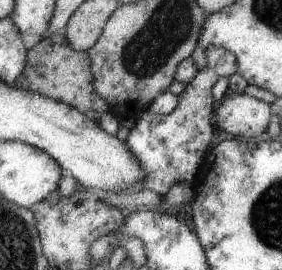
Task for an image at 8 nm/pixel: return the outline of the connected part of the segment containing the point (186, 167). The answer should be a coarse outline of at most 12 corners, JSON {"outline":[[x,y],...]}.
{"outline":[[224,47],[168,115],[144,111],[129,151],[147,172],[135,190],[194,185],[220,134],[212,86],[237,72]]}

